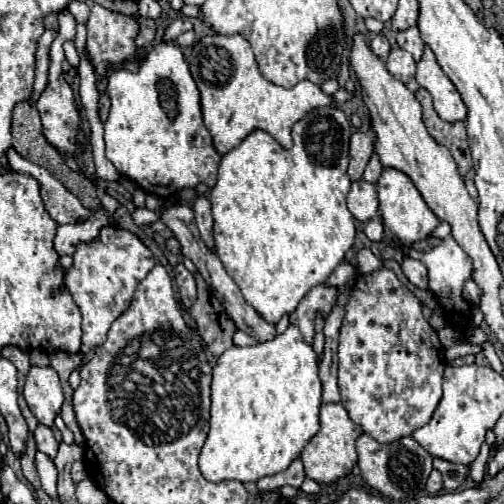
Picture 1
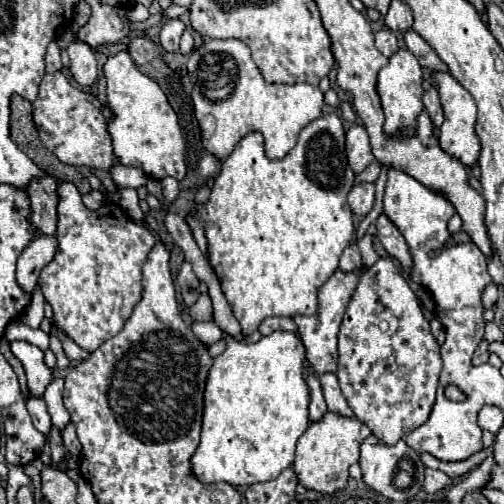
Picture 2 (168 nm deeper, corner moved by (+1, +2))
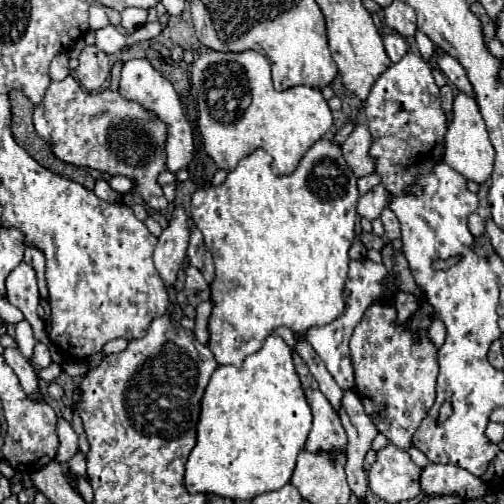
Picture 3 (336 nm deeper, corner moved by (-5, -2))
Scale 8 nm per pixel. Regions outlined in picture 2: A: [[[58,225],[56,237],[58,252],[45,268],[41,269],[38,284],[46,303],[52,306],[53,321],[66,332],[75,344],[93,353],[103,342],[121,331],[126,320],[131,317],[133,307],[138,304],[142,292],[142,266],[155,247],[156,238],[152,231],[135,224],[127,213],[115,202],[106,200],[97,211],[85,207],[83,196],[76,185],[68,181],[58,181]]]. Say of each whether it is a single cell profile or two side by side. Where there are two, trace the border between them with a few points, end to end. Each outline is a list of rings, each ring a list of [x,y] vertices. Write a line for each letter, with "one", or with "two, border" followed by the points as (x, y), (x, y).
A: one

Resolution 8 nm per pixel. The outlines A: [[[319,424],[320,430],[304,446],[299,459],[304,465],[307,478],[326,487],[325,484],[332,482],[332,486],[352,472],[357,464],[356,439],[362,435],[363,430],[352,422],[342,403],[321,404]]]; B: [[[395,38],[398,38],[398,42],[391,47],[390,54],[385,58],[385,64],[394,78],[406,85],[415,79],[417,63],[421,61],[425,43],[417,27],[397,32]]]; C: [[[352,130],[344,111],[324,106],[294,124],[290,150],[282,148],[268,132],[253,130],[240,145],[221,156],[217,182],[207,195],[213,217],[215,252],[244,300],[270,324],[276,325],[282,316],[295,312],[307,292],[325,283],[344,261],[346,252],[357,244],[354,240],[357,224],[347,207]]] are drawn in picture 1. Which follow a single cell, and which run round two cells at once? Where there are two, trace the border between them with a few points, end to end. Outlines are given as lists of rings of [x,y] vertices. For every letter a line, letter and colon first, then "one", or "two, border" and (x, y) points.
A: one
B: two, border (395, 45), (405, 49), (416, 63)
C: one

